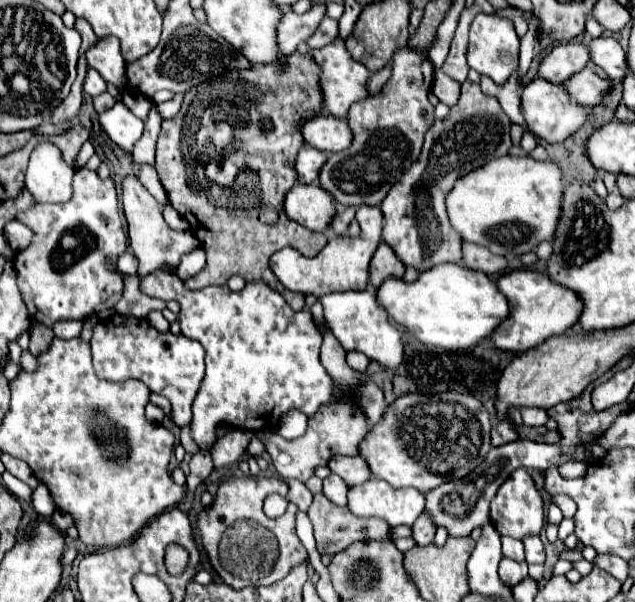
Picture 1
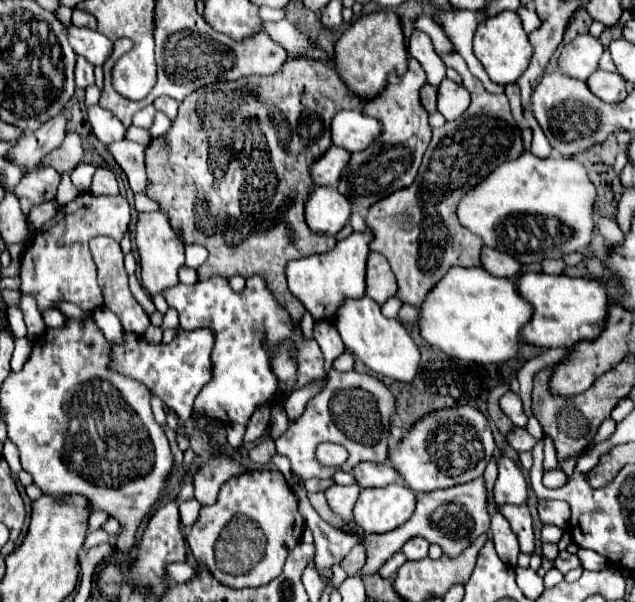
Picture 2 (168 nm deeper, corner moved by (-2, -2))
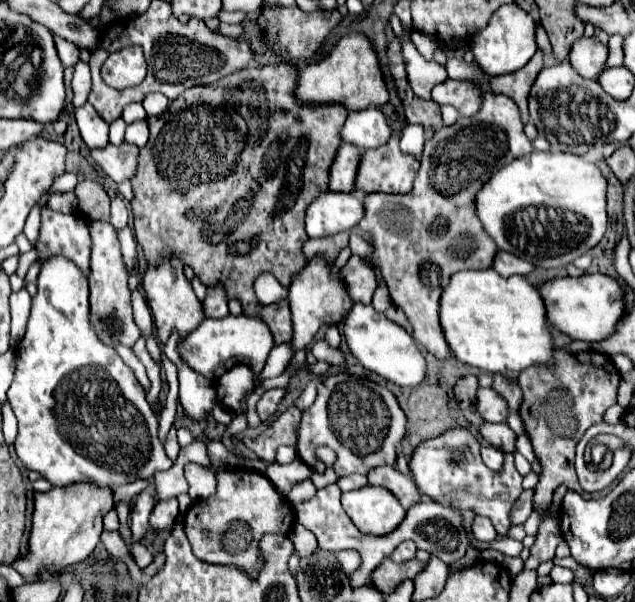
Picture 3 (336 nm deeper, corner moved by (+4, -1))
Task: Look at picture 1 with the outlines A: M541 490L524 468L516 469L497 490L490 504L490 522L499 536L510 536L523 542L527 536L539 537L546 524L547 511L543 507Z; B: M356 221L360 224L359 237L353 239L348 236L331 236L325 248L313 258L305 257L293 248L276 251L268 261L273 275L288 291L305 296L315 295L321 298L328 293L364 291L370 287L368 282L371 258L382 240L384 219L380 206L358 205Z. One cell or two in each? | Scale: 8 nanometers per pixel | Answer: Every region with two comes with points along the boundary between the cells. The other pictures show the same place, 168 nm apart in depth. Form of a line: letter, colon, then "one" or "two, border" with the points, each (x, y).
A: one
B: one

